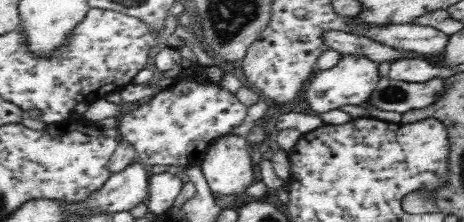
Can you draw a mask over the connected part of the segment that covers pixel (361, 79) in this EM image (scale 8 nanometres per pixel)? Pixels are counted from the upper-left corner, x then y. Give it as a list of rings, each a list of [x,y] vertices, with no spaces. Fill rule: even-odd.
[[[344,55],[340,62],[330,70],[317,70],[314,76],[310,78],[305,86],[303,98],[307,99],[307,103],[312,110],[320,114],[325,114],[328,110],[339,109],[344,104],[353,104],[353,106],[361,106],[367,108],[370,116],[376,120],[398,124],[401,122],[402,115],[399,112],[391,112],[391,110],[381,110],[377,107],[367,105],[371,99],[372,93],[376,90],[379,72],[377,63],[367,57],[357,57],[357,55]]]

